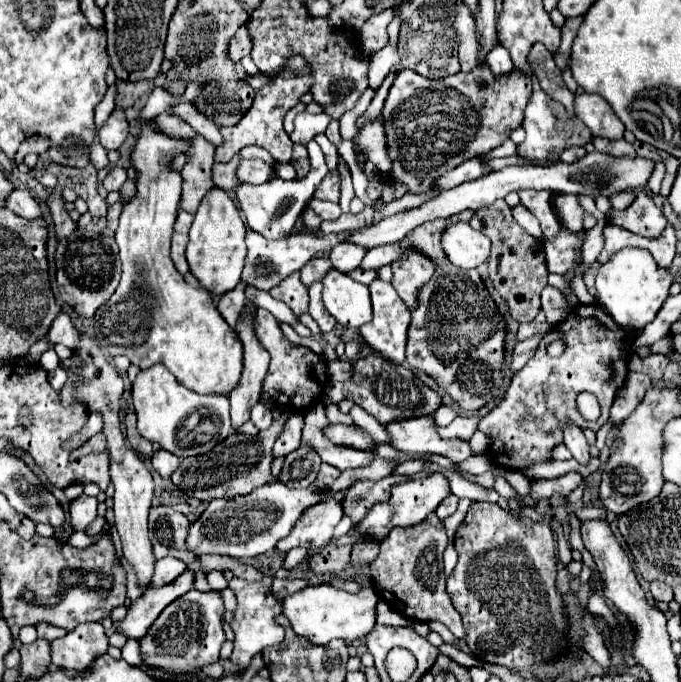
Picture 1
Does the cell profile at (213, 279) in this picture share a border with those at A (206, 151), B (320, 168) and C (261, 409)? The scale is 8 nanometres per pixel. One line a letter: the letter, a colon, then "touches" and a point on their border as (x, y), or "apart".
A: touches (201, 200)
B: touches (240, 212)
C: apart

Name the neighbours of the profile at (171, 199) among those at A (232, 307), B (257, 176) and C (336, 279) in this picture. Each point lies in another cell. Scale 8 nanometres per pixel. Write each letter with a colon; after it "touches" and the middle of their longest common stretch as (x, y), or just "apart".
A: touches (222, 315)
B: apart
C: apart

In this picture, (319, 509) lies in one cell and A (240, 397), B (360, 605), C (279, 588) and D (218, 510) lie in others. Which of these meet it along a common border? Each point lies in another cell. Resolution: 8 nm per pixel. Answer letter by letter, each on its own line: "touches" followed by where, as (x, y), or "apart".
A: apart
B: apart
C: apart
D: touches (296, 521)

